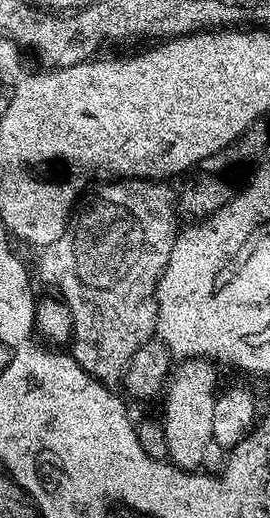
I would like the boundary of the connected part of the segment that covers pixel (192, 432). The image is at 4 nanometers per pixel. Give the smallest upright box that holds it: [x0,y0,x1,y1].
[162,358,217,470]

